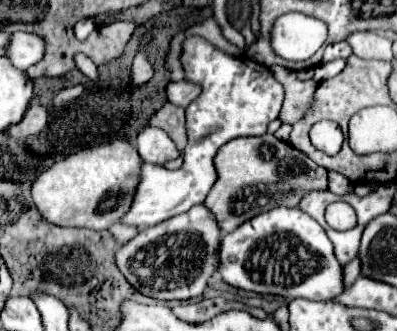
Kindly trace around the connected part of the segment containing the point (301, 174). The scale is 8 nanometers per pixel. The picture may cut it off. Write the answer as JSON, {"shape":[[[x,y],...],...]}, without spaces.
{"shape":[[[271,134],[227,142],[219,148],[215,166],[219,178],[209,192],[205,206],[209,206],[209,210],[213,210],[213,214],[217,216],[223,234],[233,232],[249,218],[255,218],[277,206],[297,208],[301,202],[299,198],[303,198],[311,190],[327,190],[329,180],[323,166]]]}

